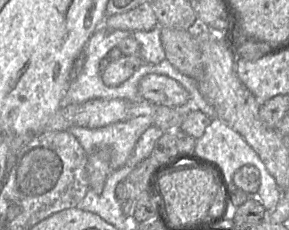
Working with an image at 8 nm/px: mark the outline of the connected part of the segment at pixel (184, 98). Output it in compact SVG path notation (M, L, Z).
M148 74L139 83L139 94L144 100L169 107L190 104L188 91L176 80L160 74Z

